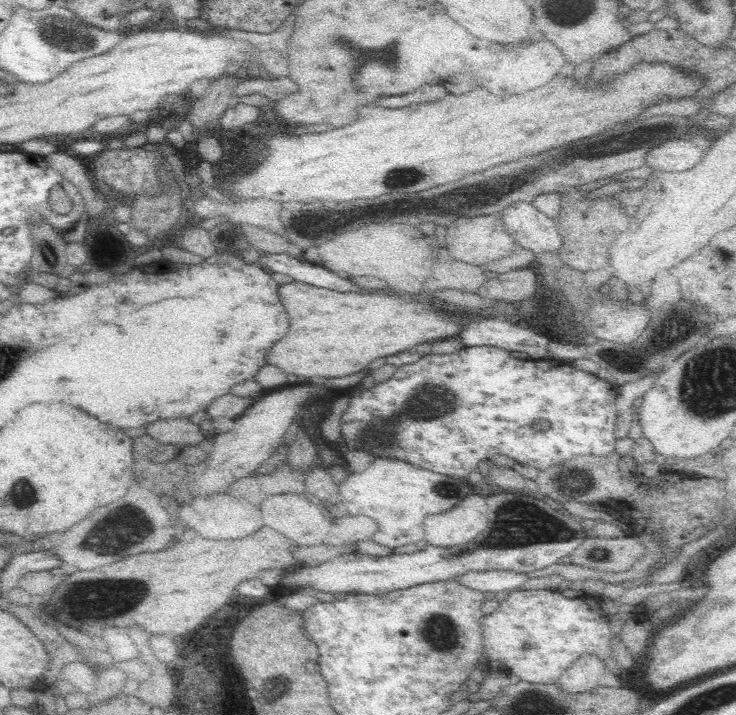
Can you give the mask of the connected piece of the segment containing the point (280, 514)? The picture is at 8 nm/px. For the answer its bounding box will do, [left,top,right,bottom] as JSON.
[260,493,330,546]

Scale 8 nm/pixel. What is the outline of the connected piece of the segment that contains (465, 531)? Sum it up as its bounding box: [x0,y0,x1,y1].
[423,494,488,547]

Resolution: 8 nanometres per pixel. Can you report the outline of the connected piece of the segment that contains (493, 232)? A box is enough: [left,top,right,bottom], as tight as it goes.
[448,213,514,267]

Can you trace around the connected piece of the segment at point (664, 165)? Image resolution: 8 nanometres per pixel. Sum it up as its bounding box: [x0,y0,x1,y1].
[646,140,704,172]

